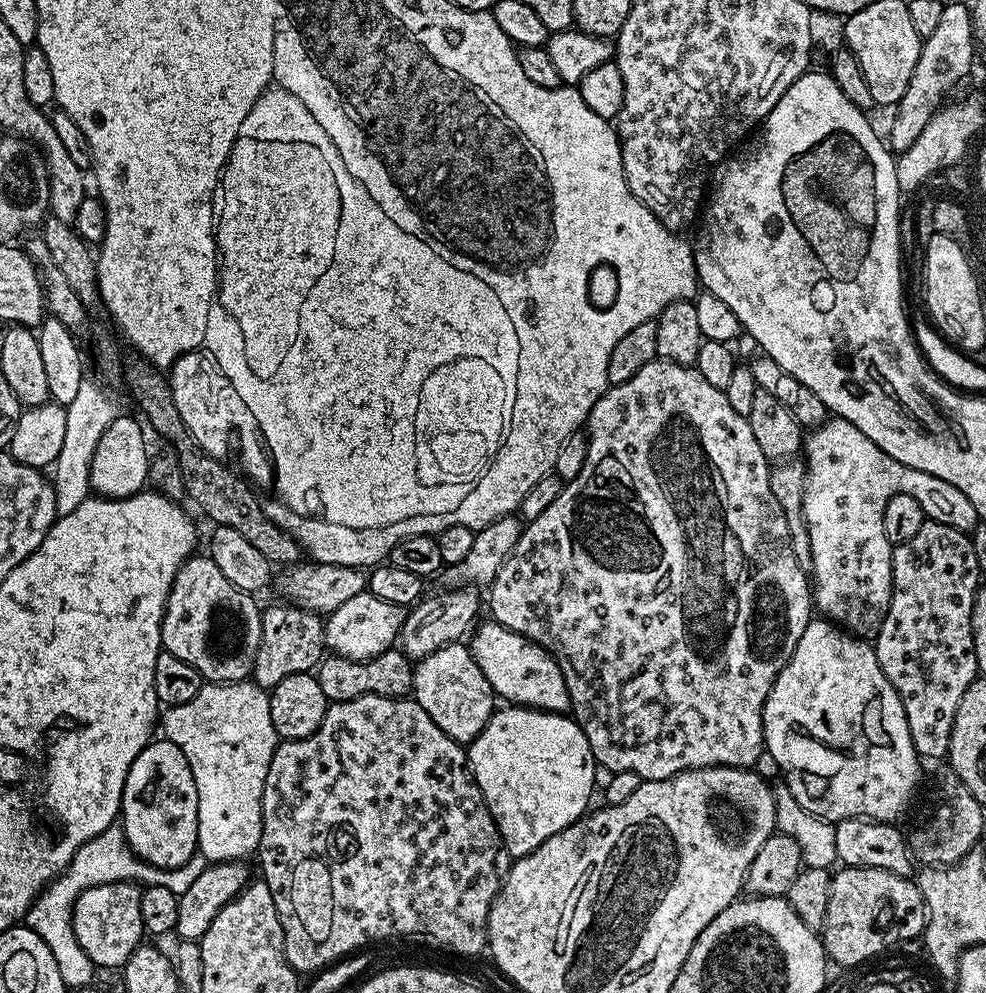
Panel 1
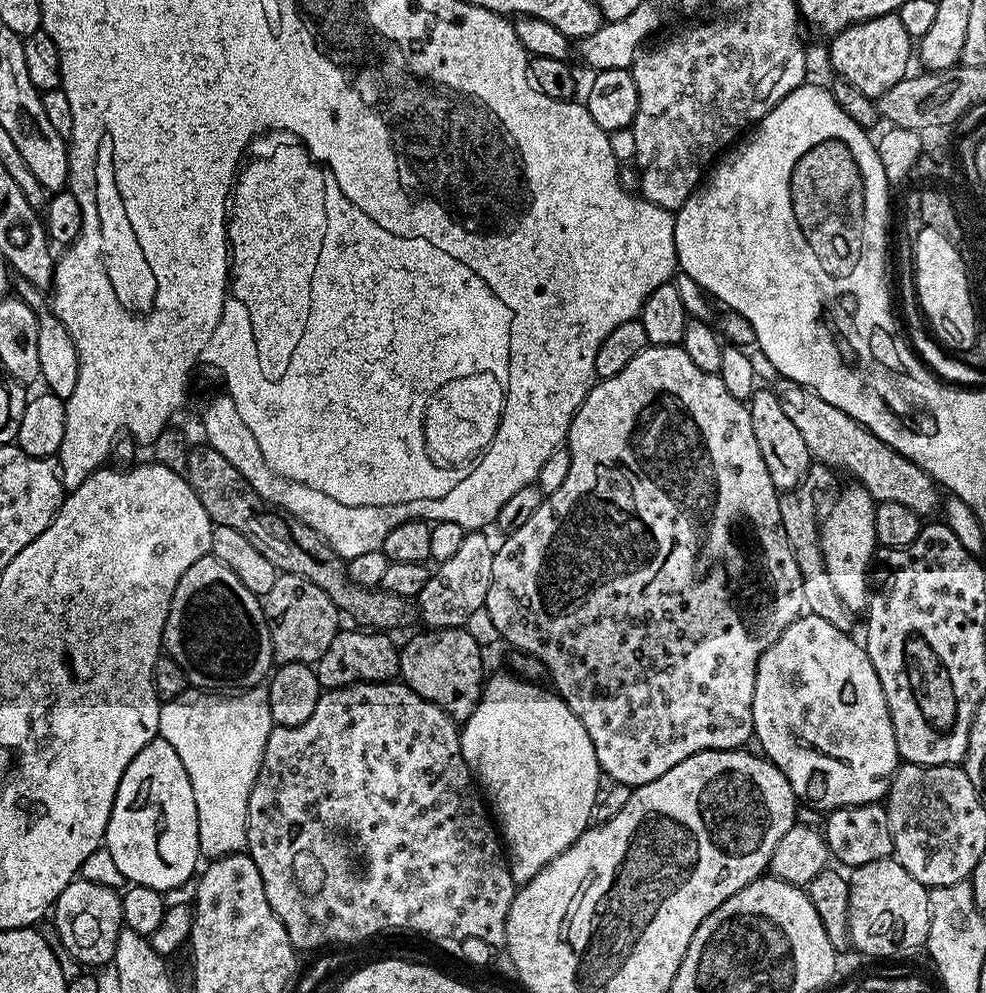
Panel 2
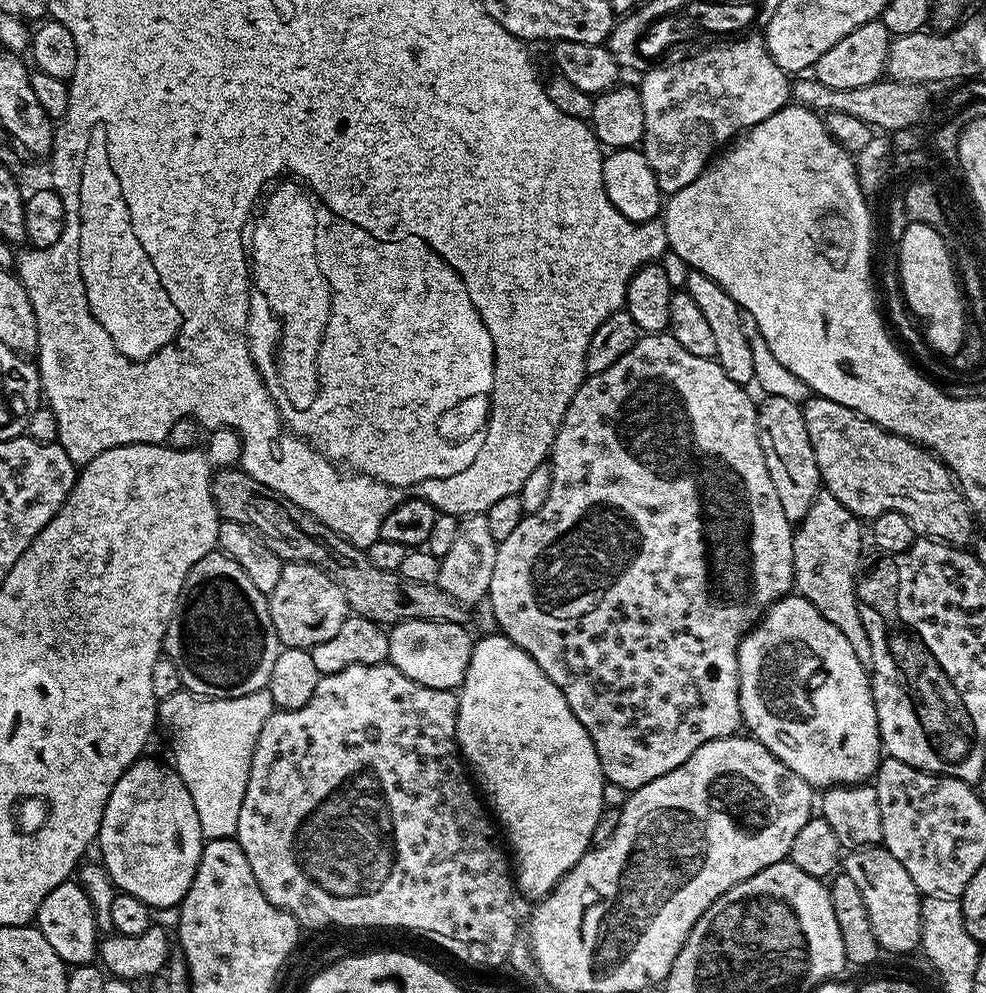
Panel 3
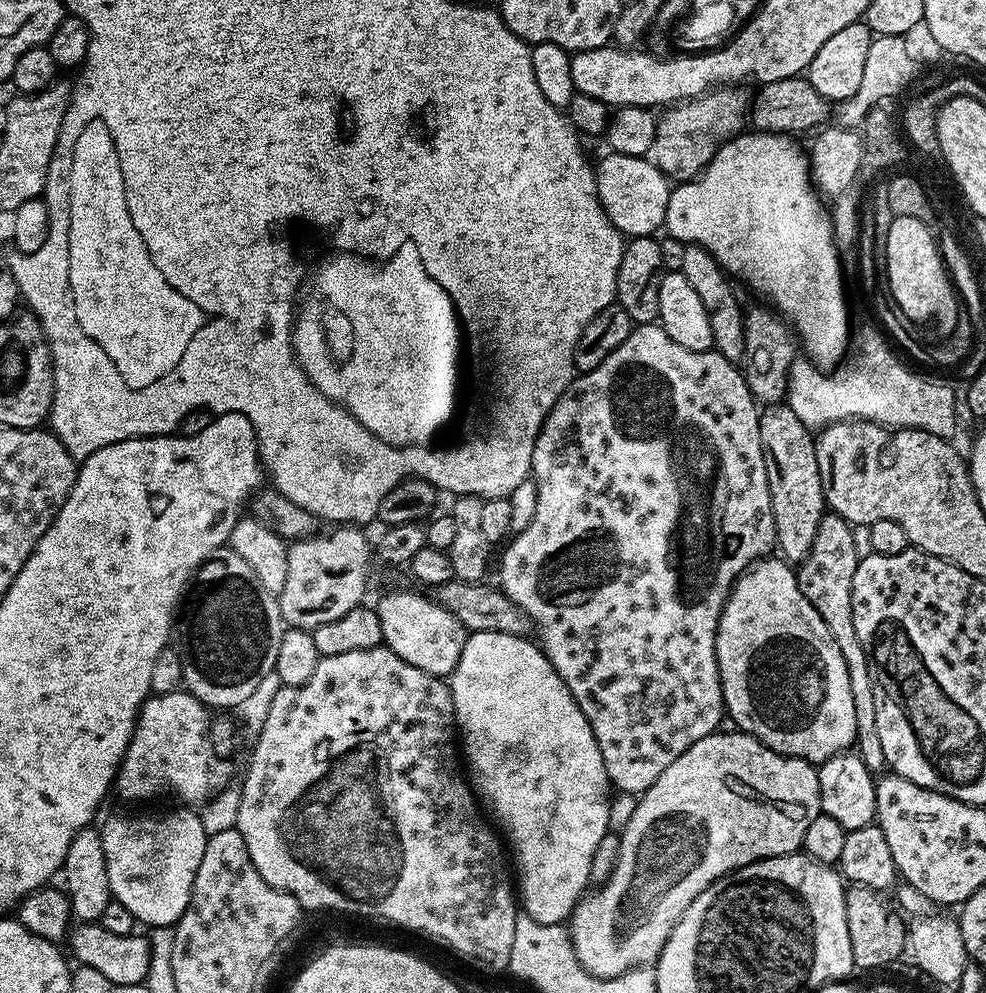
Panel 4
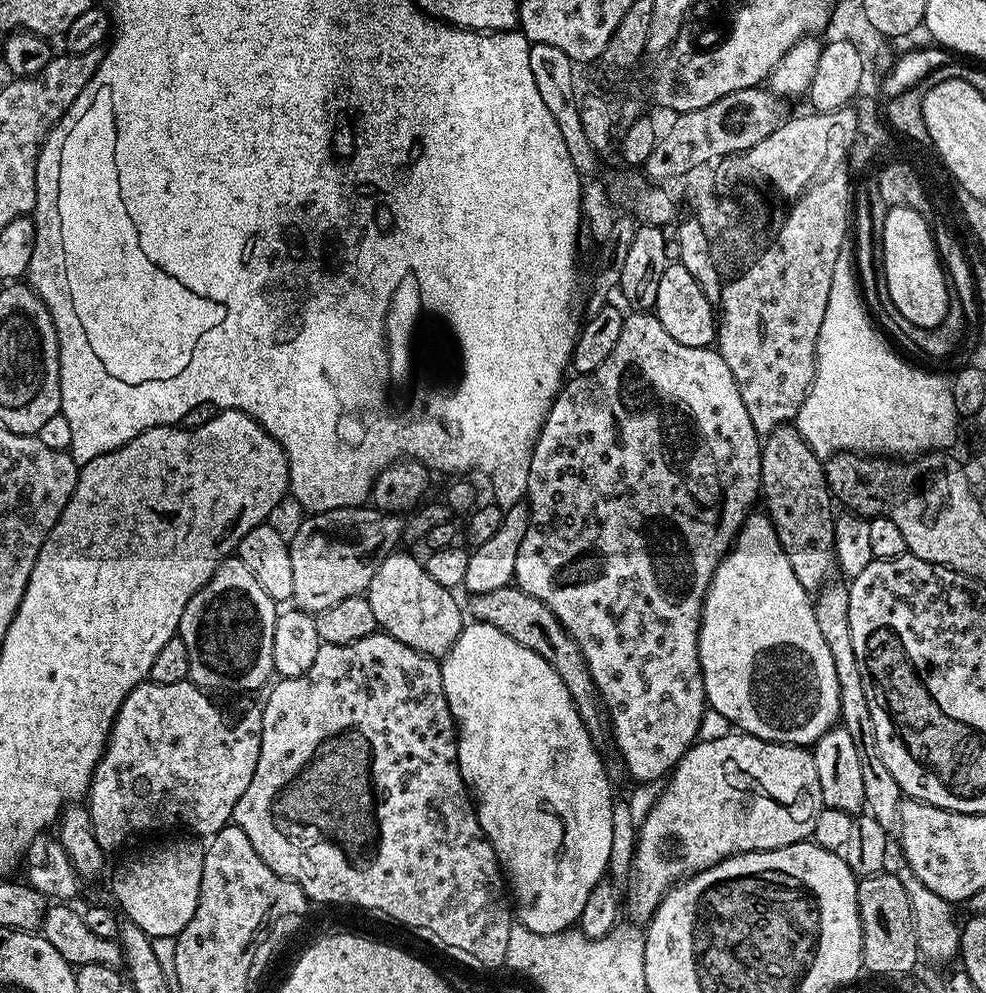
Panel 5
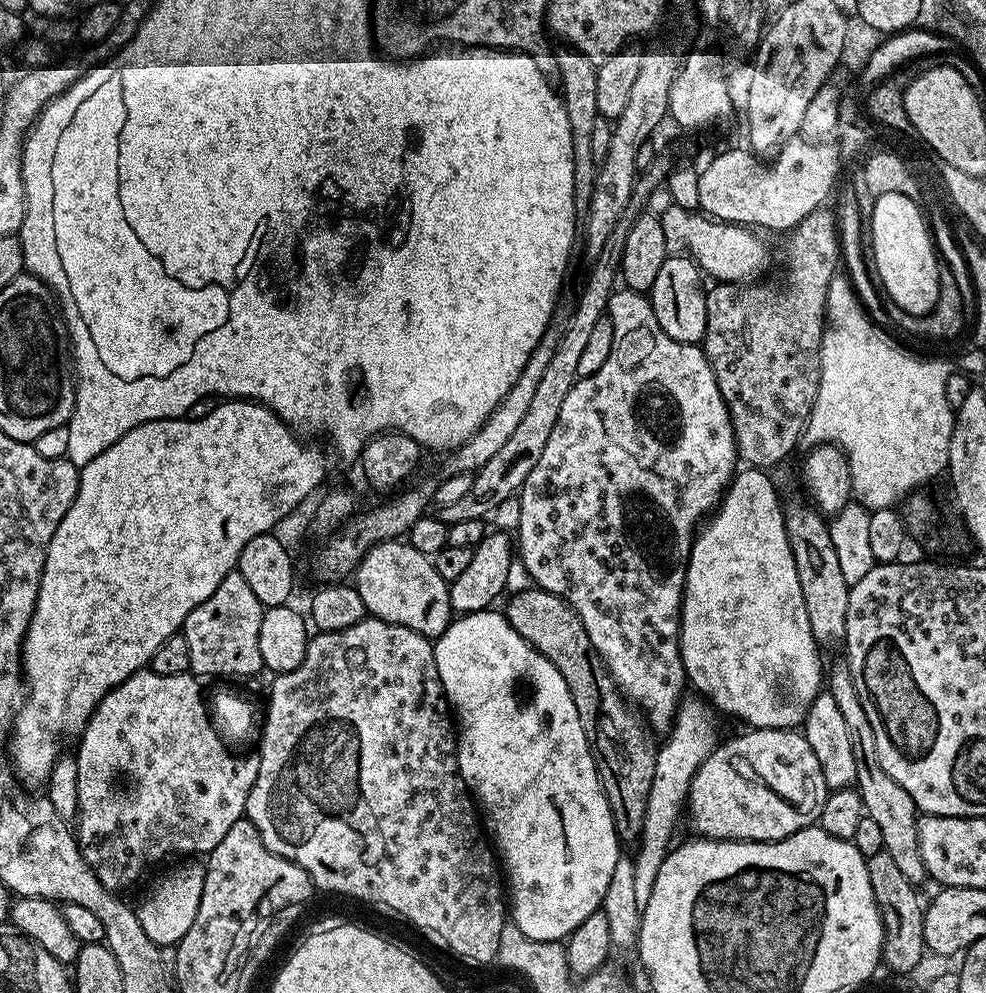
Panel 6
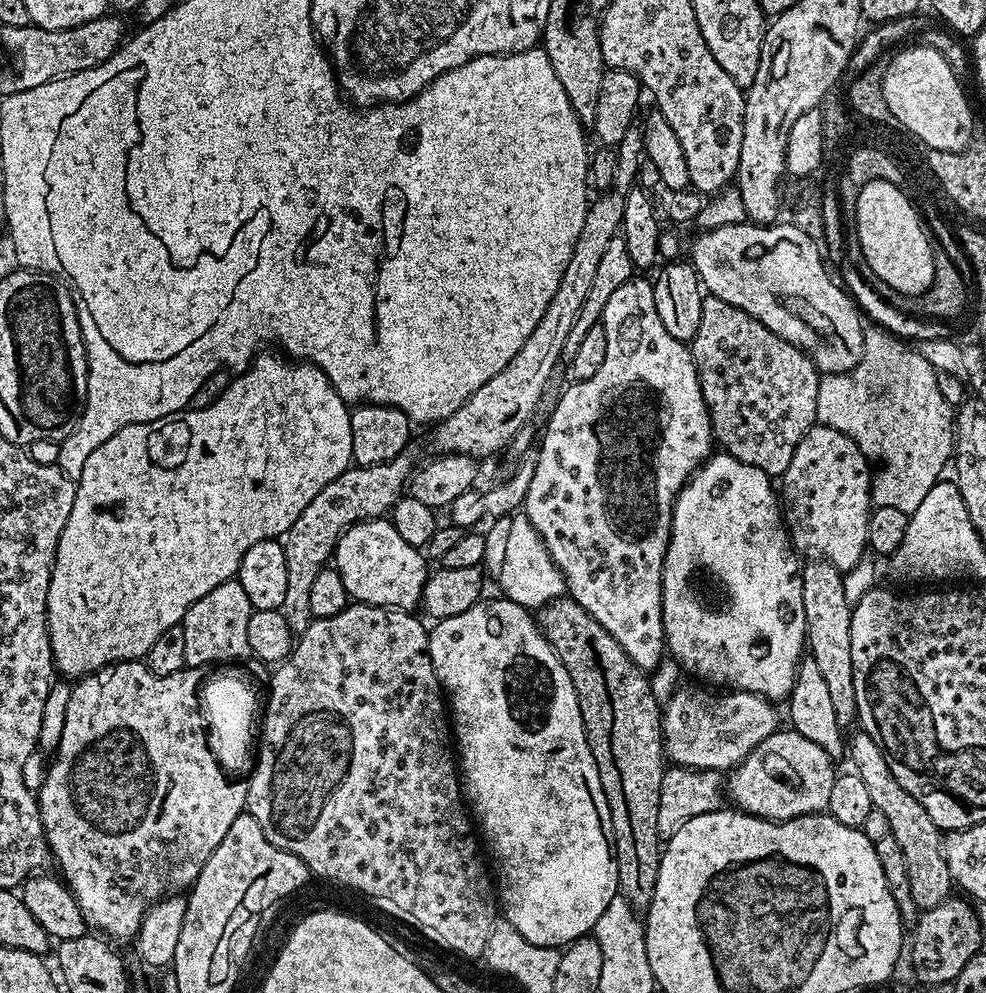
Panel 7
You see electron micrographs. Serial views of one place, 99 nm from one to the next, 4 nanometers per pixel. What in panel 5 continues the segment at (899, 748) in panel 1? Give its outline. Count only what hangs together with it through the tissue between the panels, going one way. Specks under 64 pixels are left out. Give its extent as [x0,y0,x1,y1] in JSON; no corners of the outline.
[698,511,840,746]

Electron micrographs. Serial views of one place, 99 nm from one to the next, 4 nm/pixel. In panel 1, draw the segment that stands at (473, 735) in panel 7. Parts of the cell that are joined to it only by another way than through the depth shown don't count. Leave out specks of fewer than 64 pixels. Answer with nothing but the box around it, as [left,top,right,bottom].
[466,706,597,858]

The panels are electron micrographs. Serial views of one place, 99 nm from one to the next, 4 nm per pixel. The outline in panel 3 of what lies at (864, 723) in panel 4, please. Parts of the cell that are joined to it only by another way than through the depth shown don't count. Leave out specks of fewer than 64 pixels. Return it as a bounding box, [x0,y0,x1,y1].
[792,490,872,662]

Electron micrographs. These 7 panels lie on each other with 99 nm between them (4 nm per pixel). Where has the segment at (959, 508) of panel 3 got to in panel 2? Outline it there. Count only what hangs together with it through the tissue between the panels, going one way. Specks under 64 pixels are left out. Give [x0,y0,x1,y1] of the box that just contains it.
[774,379,942,518]

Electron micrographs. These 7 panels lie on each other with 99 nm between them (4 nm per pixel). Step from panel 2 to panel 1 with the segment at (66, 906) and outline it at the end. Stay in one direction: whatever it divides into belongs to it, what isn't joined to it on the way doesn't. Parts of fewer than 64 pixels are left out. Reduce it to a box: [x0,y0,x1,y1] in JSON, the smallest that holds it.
[72,880,145,969]

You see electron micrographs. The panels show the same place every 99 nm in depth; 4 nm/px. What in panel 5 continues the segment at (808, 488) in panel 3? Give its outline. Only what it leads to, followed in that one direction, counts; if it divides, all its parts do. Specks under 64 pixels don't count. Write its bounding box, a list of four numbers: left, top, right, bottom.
[760,424,837,594]

